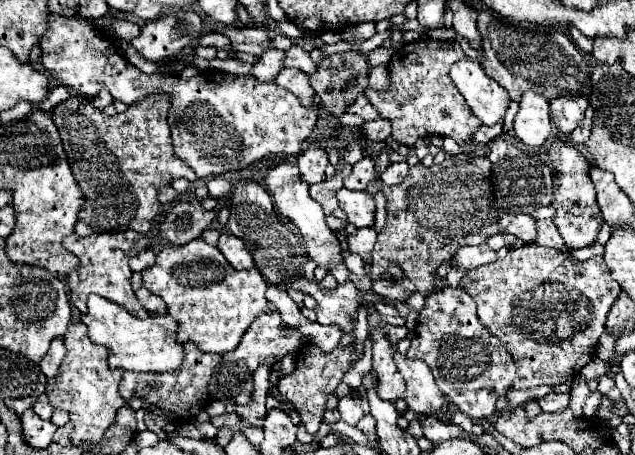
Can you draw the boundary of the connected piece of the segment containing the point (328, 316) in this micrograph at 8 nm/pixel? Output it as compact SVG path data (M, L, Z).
M304 275L296 277L296 279L292 281L290 289L296 289L296 291L300 291L300 293L304 293L304 295L314 297L316 303L318 303L318 305L316 305L318 323L322 323L322 325L338 325L344 333L352 333L352 331L354 331L354 325L356 325L356 311L358 311L358 307L360 307L360 301L358 301L358 299L364 297L365 300L371 300L374 303L383 301L381 295L376 295L376 293L362 293L362 291L358 291L350 281L338 285L338 287L334 287L334 289L330 289L330 291L322 291L322 287L320 287L316 281L306 279Z

